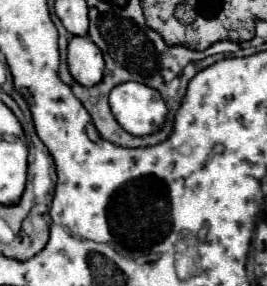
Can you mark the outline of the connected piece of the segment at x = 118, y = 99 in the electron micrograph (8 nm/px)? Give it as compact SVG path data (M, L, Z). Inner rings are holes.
M139 82L115 86L109 94L109 104L115 120L133 136L155 134L167 120L167 106L159 92Z

